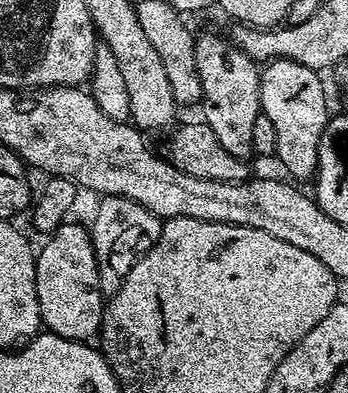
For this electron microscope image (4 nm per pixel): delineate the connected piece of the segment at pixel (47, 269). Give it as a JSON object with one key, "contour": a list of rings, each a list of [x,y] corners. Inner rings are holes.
{"contour":[[[64,222],[45,241],[34,261],[36,301],[40,305],[42,327],[52,335],[93,340],[93,335],[95,338],[101,332],[104,310],[95,240],[85,226]]]}

